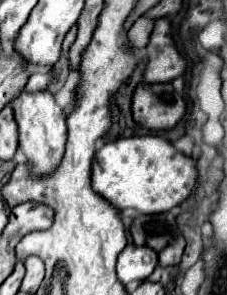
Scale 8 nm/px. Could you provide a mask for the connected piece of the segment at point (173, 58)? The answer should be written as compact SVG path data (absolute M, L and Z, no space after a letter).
M169 19L155 21L155 29L151 33L147 51L149 51L149 63L143 75L147 83L169 83L185 73L187 61L175 47Z

